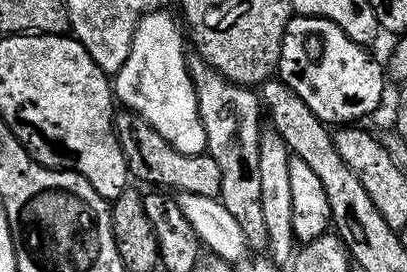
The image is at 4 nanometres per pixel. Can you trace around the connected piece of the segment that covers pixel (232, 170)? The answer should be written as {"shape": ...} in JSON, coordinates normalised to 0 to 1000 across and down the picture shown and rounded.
{"shape":[[[469,210],[457,232],[472,309],[482,324],[484,397],[501,456],[509,563],[531,588],[543,625],[538,735],[600,849],[617,923],[658,912],[656,838],[639,739],[639,544],[644,386],[636,349],[617,320],[563,301],[531,250],[496,213]]]}

